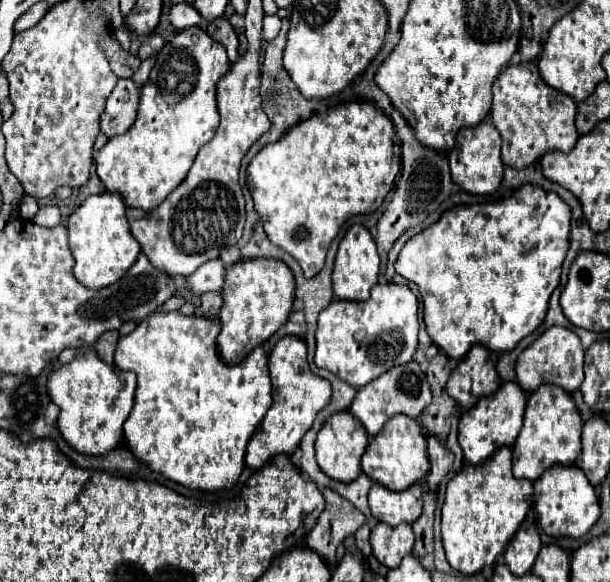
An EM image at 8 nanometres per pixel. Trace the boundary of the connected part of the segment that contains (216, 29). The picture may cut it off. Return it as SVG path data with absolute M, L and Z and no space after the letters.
M219 17L219 19L211 21L211 23L207 25L207 33L209 33L215 41L219 41L221 45L225 45L231 63L235 63L235 61L239 59L239 53L237 53L237 47L239 47L237 35L235 35L231 23L229 23L225 17Z

